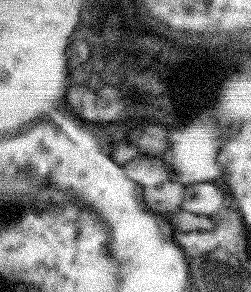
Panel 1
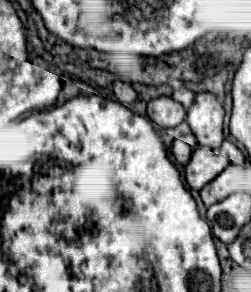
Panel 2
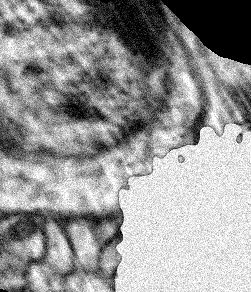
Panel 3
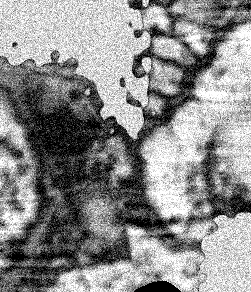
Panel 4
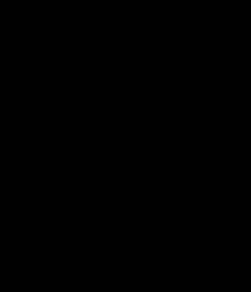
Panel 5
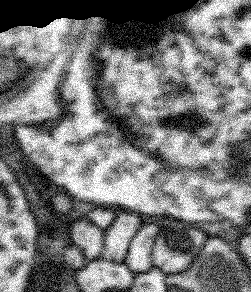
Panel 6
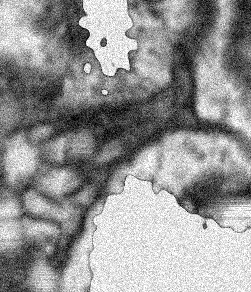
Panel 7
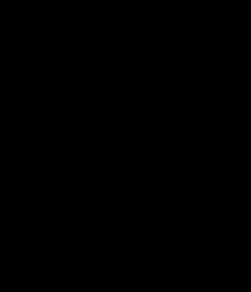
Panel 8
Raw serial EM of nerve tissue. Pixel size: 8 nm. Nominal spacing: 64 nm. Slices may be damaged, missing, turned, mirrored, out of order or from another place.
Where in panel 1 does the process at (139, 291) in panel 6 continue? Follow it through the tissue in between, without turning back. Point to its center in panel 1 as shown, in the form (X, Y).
(205, 201)

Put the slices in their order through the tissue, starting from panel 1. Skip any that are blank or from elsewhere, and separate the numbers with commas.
1, 4, 7, 2, 3, 6

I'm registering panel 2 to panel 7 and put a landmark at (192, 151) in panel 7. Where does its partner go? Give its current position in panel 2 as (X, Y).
(63, 127)

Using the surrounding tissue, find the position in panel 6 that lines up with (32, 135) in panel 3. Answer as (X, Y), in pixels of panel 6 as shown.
(220, 151)

